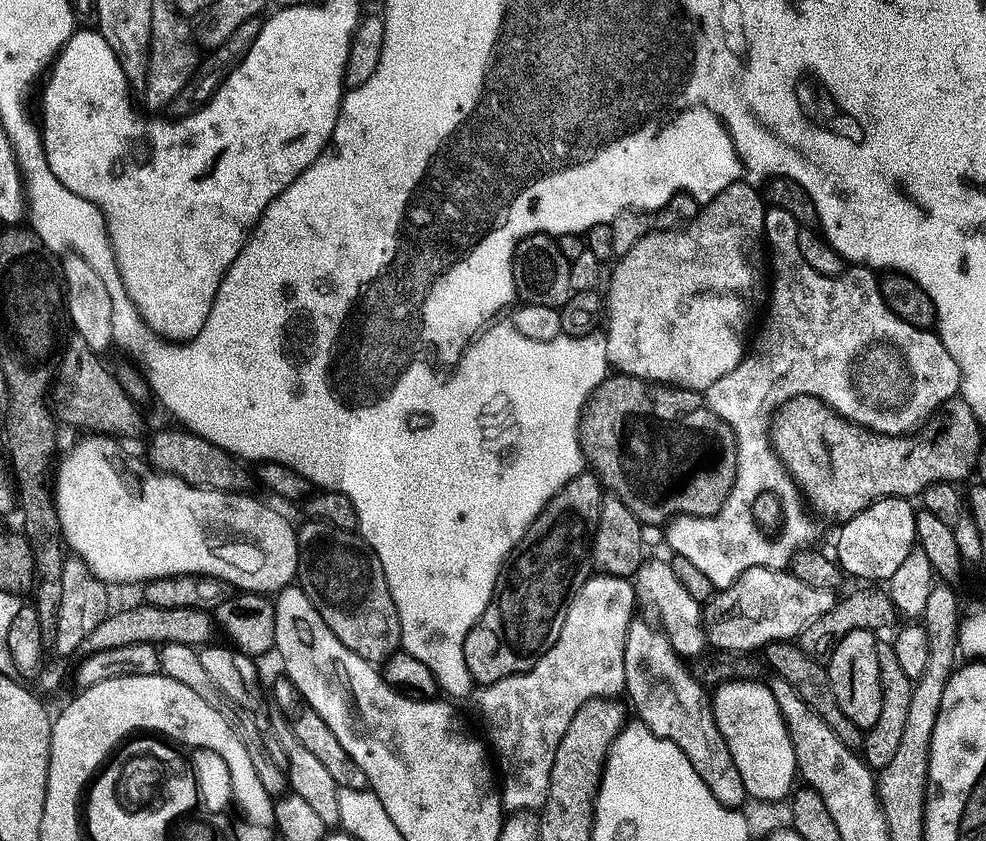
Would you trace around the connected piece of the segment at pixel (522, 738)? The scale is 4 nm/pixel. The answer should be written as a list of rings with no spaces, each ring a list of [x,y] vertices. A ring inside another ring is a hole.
[[[596,574],[593,580],[586,581],[578,588],[570,600],[566,626],[562,626],[562,634],[546,658],[542,658],[532,672],[506,678],[497,684],[485,684],[474,696],[480,720],[484,723],[483,735],[491,751],[500,755],[498,772],[502,777],[502,799],[505,809],[512,814],[536,814],[546,806],[558,746],[562,746],[562,738],[566,738],[566,730],[570,730],[570,722],[574,722],[580,708],[591,700],[615,700],[626,692],[627,633],[629,624],[634,620],[632,610],[638,604],[636,585],[632,580]],[[584,612],[592,613],[584,620]],[[584,624],[590,635],[604,636],[604,640],[584,640]]]

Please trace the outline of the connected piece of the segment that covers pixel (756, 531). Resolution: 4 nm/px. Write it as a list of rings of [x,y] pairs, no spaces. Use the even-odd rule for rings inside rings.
[[[771,207],[764,228],[768,233],[769,251],[770,248],[772,250],[770,266],[773,266],[775,276],[766,320],[760,334],[754,338],[754,353],[751,351],[738,368],[704,394],[711,412],[735,432],[738,474],[734,490],[715,515],[677,516],[666,528],[668,544],[673,548],[671,551],[694,562],[694,566],[698,566],[698,570],[702,570],[702,574],[714,582],[719,591],[732,586],[746,570],[785,569],[797,552],[816,544],[818,522],[810,512],[806,512],[808,506],[803,492],[785,470],[771,439],[774,415],[782,405],[798,397],[815,397],[845,420],[851,420],[869,432],[911,436],[925,427],[963,389],[961,368],[946,350],[943,340],[933,331],[906,323],[890,309],[881,292],[879,277],[873,269],[858,266],[837,277],[819,274],[802,255],[801,225],[784,209]],[[764,496],[774,496],[782,512],[782,534],[780,540],[774,542],[760,530],[756,520],[755,509]]]

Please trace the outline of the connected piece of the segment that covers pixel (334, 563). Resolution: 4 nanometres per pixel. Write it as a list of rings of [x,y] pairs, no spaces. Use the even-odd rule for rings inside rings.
[[[310,520],[305,524],[304,528],[301,527],[297,531],[300,546],[299,583],[305,592],[314,593],[318,614],[322,614],[326,626],[334,630],[334,638],[338,638],[338,642],[342,642],[346,650],[354,650],[358,658],[366,658],[366,662],[383,666],[395,652],[401,651],[404,635],[398,606],[386,582],[386,574],[380,569],[379,560],[364,540],[353,531],[336,528],[330,523],[321,521]]]

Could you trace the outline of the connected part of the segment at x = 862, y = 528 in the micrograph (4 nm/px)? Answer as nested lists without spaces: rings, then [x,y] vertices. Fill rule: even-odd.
[[[880,500],[839,529],[835,559],[849,577],[888,582],[917,547],[917,509],[906,500]]]

